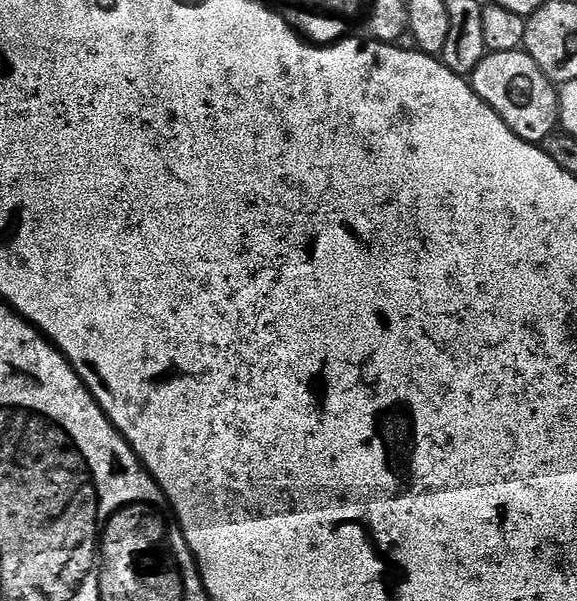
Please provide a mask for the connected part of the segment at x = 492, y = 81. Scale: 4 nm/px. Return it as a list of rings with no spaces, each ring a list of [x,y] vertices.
[[[526,51],[488,53],[469,77],[469,82],[484,103],[499,114],[501,121],[505,121],[507,128],[521,141],[541,145],[556,130],[559,121],[556,88]]]

